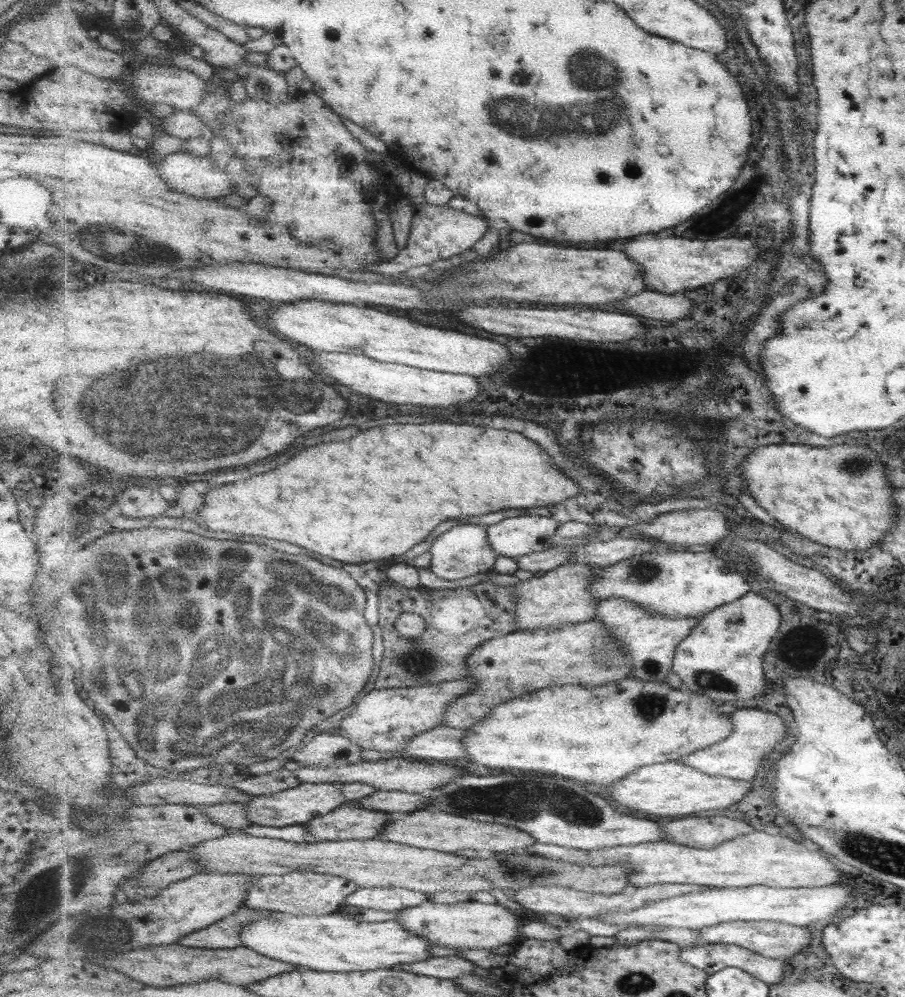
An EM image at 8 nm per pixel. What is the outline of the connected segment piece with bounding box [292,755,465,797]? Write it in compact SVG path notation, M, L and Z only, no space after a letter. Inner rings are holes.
M387 755L377 762L360 762L343 767L323 768L317 766L301 766L292 772L302 783L362 783L375 786L378 790L399 790L411 794L422 794L431 797L436 788L453 781L455 777L463 777L465 770L453 768L447 764L423 764L423 761L412 761L405 757Z

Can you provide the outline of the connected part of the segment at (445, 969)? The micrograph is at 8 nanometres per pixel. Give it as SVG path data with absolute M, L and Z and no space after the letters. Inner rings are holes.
M455 955L432 956L423 962L400 965L400 968L418 975L455 980L463 974L472 974L477 966L467 958Z

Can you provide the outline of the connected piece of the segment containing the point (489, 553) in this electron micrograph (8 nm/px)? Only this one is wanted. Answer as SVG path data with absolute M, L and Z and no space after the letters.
M462 524L453 527L438 539L429 550L432 554L430 570L443 580L461 580L467 576L487 573L494 570L498 554L490 543L488 530L484 526Z

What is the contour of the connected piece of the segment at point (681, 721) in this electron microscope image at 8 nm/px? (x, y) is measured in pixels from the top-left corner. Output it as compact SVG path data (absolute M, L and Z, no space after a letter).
M632 676L603 686L565 685L534 690L496 706L485 722L478 722L462 731L467 734L463 737L463 748L467 748L465 752L469 762L489 768L539 770L579 782L605 782L605 786L611 786L641 766L651 766L655 762L679 762L695 751L714 746L731 736L733 730L731 717L723 713L719 703L708 696L694 693L688 688L676 689L666 680L647 682Z

